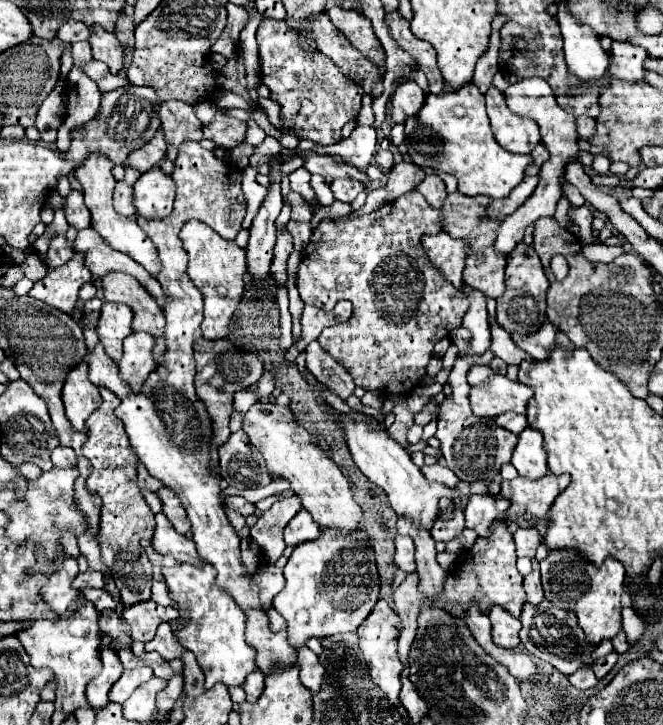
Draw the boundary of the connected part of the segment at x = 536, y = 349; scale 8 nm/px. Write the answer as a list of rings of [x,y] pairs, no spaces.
[[[545,322],[541,326],[539,332],[531,334],[531,336],[519,336],[519,334],[511,334],[515,344],[525,350],[527,354],[531,354],[535,360],[545,360],[551,354],[551,348],[555,346],[555,336],[557,336],[557,328],[551,322]]]

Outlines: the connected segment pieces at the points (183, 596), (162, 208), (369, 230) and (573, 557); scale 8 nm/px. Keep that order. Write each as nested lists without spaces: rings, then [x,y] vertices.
[[[175,564],[173,568],[165,568],[163,576],[171,590],[173,606],[179,612],[189,614],[189,622],[183,630],[177,632],[177,640],[195,654],[205,674],[205,688],[213,688],[217,682],[227,686],[241,686],[247,674],[257,670],[255,650],[245,642],[245,614],[229,594],[217,588],[213,566]]]
[[[151,168],[135,182],[135,208],[137,216],[165,218],[173,210],[175,182],[161,168]]]
[[[417,190],[349,222],[325,218],[313,230],[311,242],[305,246],[303,260],[299,264],[299,296],[305,304],[313,304],[323,310],[331,310],[339,300],[349,300],[353,304],[353,316],[345,324],[325,328],[319,336],[319,344],[351,372],[357,386],[365,390],[381,390],[385,396],[409,394],[423,382],[435,342],[461,326],[461,318],[469,308],[469,302],[465,302],[465,296],[429,264],[421,250],[421,238],[425,234],[441,231],[441,210],[429,208],[427,200],[421,198]]]
[[[555,550],[549,552],[545,560],[541,560],[541,580],[543,580],[545,598],[563,610],[573,610],[579,628],[585,632],[585,638],[593,642],[593,646],[599,646],[601,640],[611,640],[617,636],[617,632],[621,630],[621,596],[625,592],[625,568],[621,562],[617,562],[615,558],[607,558],[597,568],[575,550]]]

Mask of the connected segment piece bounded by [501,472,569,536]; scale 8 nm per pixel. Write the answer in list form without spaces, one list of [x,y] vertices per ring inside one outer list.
[[[547,472],[539,480],[515,478],[501,482],[501,496],[511,502],[505,518],[521,528],[537,528],[541,536],[547,532],[547,512],[555,498],[569,486],[569,474],[555,476]]]

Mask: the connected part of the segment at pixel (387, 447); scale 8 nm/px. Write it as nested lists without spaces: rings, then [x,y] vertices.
[[[339,414],[337,420],[343,424],[345,442],[353,456],[353,462],[371,482],[375,482],[379,488],[383,488],[387,492],[393,510],[399,516],[409,516],[413,522],[431,530],[431,526],[437,518],[437,502],[441,496],[449,496],[449,488],[441,486],[437,482],[429,482],[421,474],[421,470],[413,464],[409,452],[401,444],[393,442],[393,438],[389,438],[385,428],[381,428],[381,426],[371,428],[367,424],[365,414],[359,414],[357,418],[351,418],[349,414]]]

